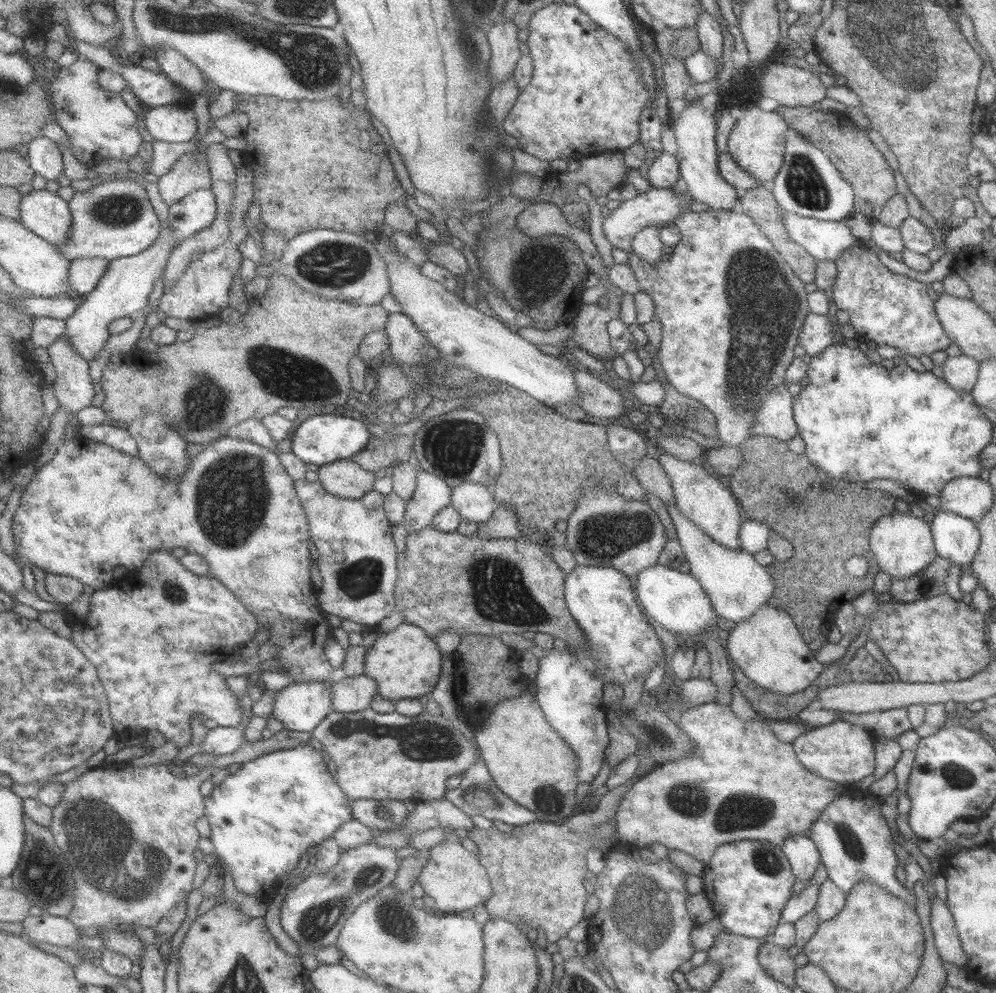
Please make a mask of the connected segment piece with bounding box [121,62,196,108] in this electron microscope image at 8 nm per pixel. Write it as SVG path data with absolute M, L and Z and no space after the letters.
M124 62L122 74L130 88L144 105L193 107L196 96L186 87L170 78L162 69L148 70L142 65L133 66Z

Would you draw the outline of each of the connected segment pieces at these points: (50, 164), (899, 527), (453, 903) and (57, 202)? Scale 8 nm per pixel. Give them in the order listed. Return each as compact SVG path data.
M36 138L29 146L32 167L47 180L66 176L66 157L61 144L50 138Z
M894 511L881 516L871 528L869 547L882 571L892 578L904 578L919 573L937 557L931 526L910 511Z
M449 829L449 839L432 849L430 862L425 866L419 882L426 893L437 901L437 907L444 912L472 912L480 904L494 898L493 879L482 864L478 853L470 852L459 836Z
M34 190L22 200L22 223L55 245L69 241L74 227L70 202L50 190Z

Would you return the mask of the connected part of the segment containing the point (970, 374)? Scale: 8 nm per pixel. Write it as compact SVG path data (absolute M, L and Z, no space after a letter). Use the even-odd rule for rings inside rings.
M964 355L948 357L943 365L944 380L954 390L970 392L977 385L979 363L975 358Z

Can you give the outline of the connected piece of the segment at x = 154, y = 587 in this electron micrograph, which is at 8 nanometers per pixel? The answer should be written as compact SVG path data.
M161 550L156 552L149 558L149 561L140 567L126 567L122 568L118 572L118 576L114 578L112 586L114 588L96 590L91 599L91 610L88 614L88 618L77 617L70 613L67 613L68 622L71 624L74 636L72 640L74 643L78 642L78 646L85 651L85 654L96 664L98 670L104 678L102 678L112 706L113 717L115 718L115 726L117 729L116 737L125 742L128 736L138 734L141 731L158 730L165 738L177 744L181 748L190 746L194 740L194 718L211 718L223 727L239 727L246 717L245 710L242 708L241 700L236 697L236 694L230 690L228 686L228 680L224 674L221 674L216 670L216 662L234 661L236 653L248 642L254 642L256 636L258 636L258 630L260 628L260 620L258 617L248 610L248 607L238 598L237 594L234 594L230 590L229 586L226 586L224 582L218 580L214 576L200 576L195 572L192 572L188 566L186 566L180 558L177 558L172 553L173 550Z

